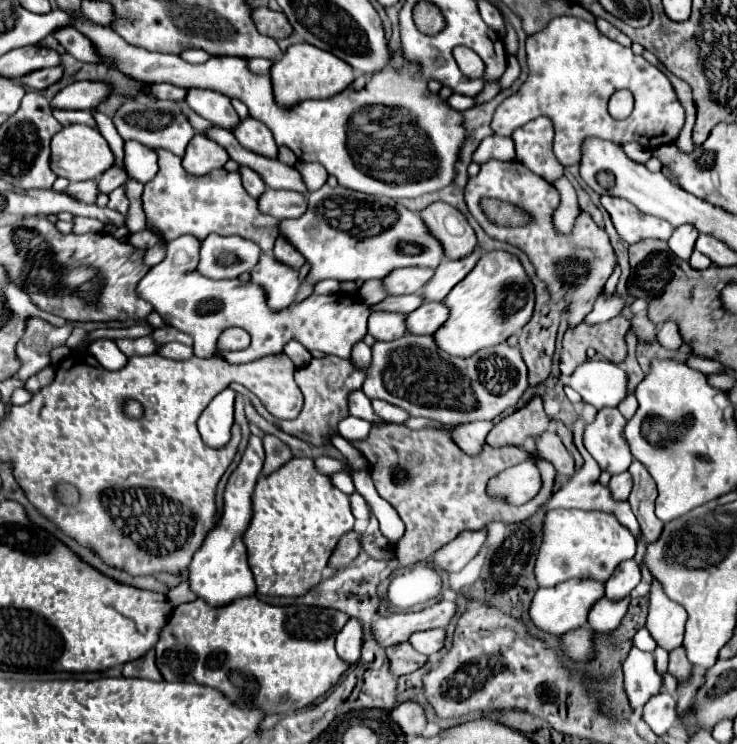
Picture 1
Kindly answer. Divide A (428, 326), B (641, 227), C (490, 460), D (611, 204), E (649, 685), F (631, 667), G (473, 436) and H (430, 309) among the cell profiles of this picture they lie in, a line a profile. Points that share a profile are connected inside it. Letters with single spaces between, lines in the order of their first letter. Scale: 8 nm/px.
A H
B D
C
E F
G

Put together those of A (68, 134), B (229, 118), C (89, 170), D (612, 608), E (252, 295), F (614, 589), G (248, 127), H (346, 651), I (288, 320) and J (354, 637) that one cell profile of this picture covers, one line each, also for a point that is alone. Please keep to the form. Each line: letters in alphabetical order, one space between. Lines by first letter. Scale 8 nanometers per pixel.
A C
B
D
E I
F
G
H J

